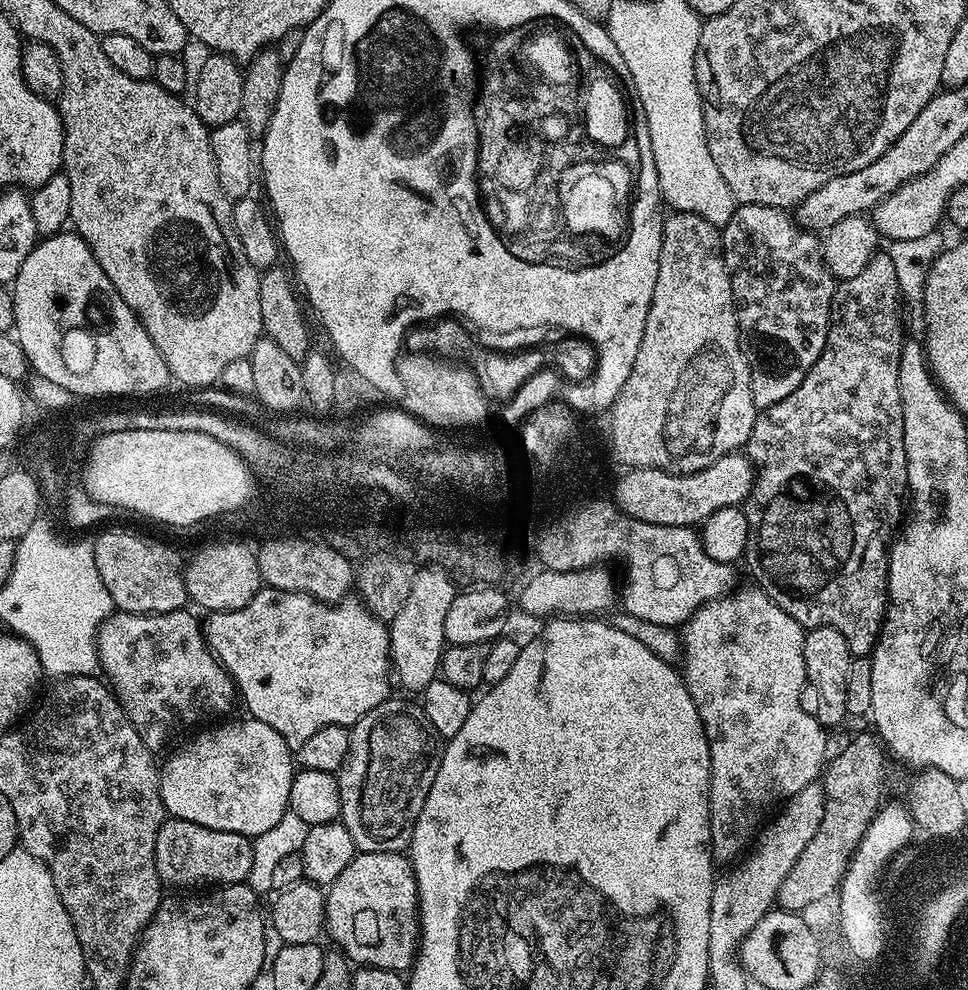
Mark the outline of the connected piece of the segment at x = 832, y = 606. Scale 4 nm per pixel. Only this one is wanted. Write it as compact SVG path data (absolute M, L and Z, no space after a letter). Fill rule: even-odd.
M877 251L876 255L866 262L866 270L854 278L843 281L836 289L834 301L834 319L828 329L828 341L814 366L802 378L798 390L794 394L786 394L782 402L774 402L774 406L763 409L757 415L754 426L750 430L750 438L746 445L746 455L755 468L752 495L746 501L748 518L748 547L746 561L752 571L755 583L760 589L801 624L804 629L830 626L838 630L848 640L853 657L871 657L880 636L880 627L884 624L884 614L888 610L888 553L894 540L894 533L901 527L902 517L906 512L908 491L908 459L904 445L904 419L902 418L902 394L898 390L898 374L900 352L904 348L906 333L904 320L900 317L901 290L894 265L887 251Z

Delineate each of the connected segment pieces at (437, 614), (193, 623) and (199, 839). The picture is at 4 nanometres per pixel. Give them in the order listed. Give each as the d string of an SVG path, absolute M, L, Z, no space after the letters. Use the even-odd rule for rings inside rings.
M424 566L411 577L412 585L405 604L388 628L390 645L390 676L400 688L408 692L423 693L430 681L437 679L440 670L440 654L446 647L444 623L450 602L458 595L458 588L448 573L437 567Z
M188 610L153 616L113 611L112 615L100 624L100 633L96 635L96 653L100 659L99 671L105 672L103 675L107 683L116 693L116 699L120 701L134 730L138 730L138 738L142 738L147 748L164 748L175 736L188 731L191 733L200 726L195 724L200 724L211 716L227 717L224 715L231 710L232 703L237 703L238 693L230 674L208 649L201 621L196 621Z
M169 817L165 819L163 826L159 828L158 834L155 836L155 868L158 870L159 878L161 883L165 886L172 886L174 890L180 890L176 888L188 888L190 890L200 890L202 886L205 888L212 888L215 886L223 886L226 884L241 884L245 883L248 879L250 868L252 866L252 840L249 836L244 836L240 834L234 834L233 831L218 831L210 830L209 827L198 826L197 823L186 822L185 819L178 819L176 817Z

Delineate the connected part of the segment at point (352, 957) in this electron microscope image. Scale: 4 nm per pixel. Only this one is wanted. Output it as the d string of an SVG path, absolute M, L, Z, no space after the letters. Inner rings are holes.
M360 852L357 854L350 862L350 866L346 866L346 870L342 870L342 874L338 874L338 878L334 878L334 882L327 885L324 897L324 927L326 936L336 943L333 945L343 952L353 965L385 968L401 974L407 973L416 959L420 939L420 894L416 891L416 875L412 869L411 859L404 852Z

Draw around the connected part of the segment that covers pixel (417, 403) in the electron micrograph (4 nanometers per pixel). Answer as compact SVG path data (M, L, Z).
M405 351L396 361L400 392L405 396L402 408L429 427L439 430L468 428L488 416L490 401L468 368L427 352Z

